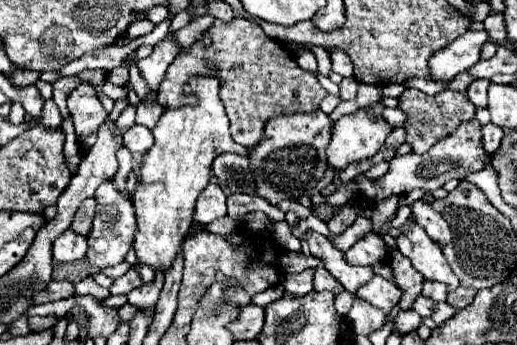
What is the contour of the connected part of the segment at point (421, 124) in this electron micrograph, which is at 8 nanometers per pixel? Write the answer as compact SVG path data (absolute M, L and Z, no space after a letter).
M459 73L447 89L443 89L439 95L429 97L417 89L405 89L403 95L399 97L399 109L407 113L407 121L403 123L403 129L407 133L407 145L411 145L411 153L421 155L425 153L431 145L435 145L439 139L443 139L445 135L453 133L459 123L463 121L471 121L475 117L475 105L467 99L467 87L473 81L471 75L467 73Z

